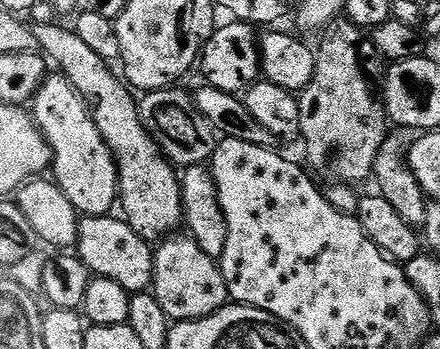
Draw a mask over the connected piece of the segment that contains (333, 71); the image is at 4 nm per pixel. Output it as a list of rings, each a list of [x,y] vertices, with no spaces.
[[[338,18],[333,20],[332,23],[328,25],[322,36],[320,37],[321,44],[317,46],[316,53],[316,68],[315,74],[312,75],[311,82],[307,85],[298,100],[300,102],[300,130],[302,143],[305,144],[305,152],[307,154],[307,162],[306,165],[310,170],[310,173],[322,183],[325,184],[348,184],[350,186],[360,184],[359,182],[363,180],[369,180],[372,177],[372,172],[375,164],[375,158],[378,157],[378,152],[382,148],[382,144],[385,141],[386,136],[388,135],[389,129],[389,119],[388,115],[384,109],[384,105],[377,100],[371,90],[371,86],[365,76],[365,72],[363,70],[363,64],[367,63],[370,58],[374,59],[376,57],[376,49],[373,47],[372,43],[368,42],[364,31],[358,27],[357,24],[353,24],[348,18]]]

